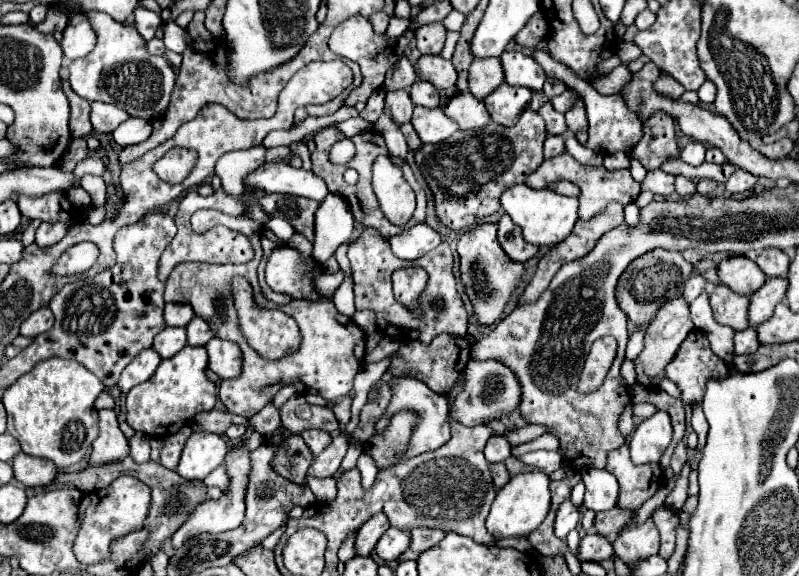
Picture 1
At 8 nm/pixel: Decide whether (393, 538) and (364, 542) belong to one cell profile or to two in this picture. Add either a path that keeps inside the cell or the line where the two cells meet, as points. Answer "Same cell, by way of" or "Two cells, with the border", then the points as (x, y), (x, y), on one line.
Two cells, with the border (375, 550), (376, 544), (382, 539), (384, 532), (386, 532), (386, 530), (388, 530), (388, 528), (391, 527)

